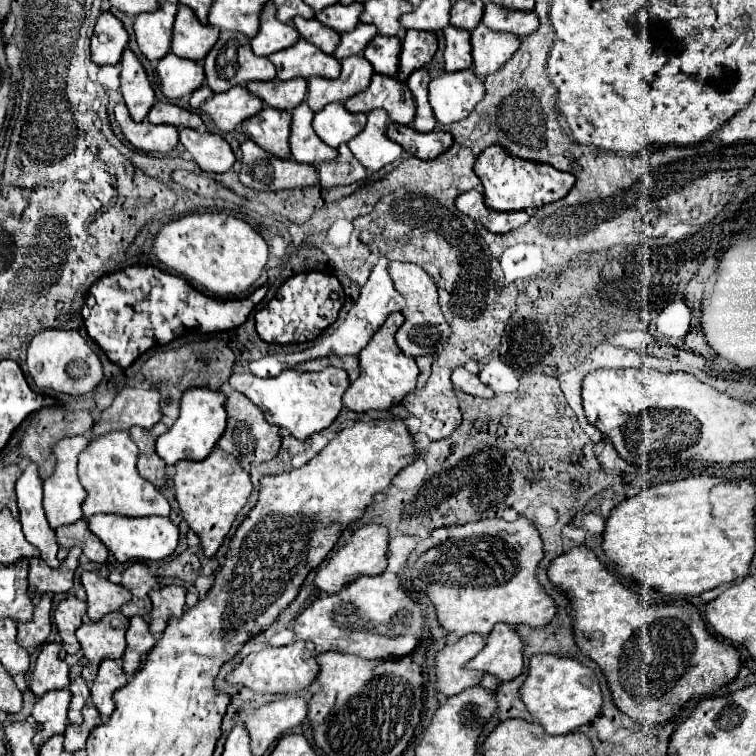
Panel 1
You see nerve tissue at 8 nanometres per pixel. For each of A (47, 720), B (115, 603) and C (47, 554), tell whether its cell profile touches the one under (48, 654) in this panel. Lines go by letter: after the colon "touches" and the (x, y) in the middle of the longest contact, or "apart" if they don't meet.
A: touches (53, 689)
B: apart
C: apart

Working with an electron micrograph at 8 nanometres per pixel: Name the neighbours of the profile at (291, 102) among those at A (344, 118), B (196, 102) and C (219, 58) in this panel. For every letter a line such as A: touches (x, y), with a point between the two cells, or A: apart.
A: apart
B: touches (255, 95)
C: touches (260, 80)

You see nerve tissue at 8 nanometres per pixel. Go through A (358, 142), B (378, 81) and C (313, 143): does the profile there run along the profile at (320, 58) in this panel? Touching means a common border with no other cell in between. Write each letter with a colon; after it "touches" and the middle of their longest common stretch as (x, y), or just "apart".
A: apart
B: apart
C: apart

